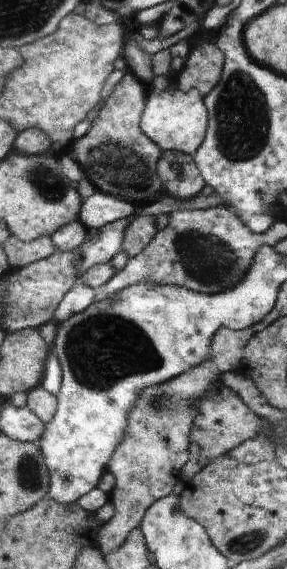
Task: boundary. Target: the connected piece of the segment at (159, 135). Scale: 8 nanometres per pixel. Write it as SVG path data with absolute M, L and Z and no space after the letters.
M166 88L162 92L154 92L151 90L150 98L146 100L145 114L141 116L141 131L160 145L164 151L178 151L193 155L205 137L207 129L207 110L205 107L204 97L198 90L190 92L182 92L178 88Z

